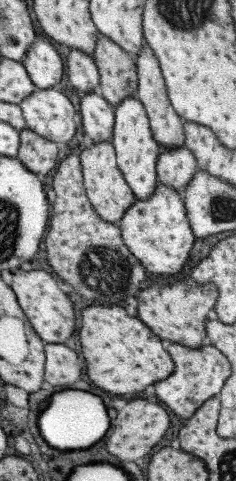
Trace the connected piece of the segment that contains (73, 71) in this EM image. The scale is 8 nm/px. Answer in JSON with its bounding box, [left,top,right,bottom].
[65,49,98,94]

